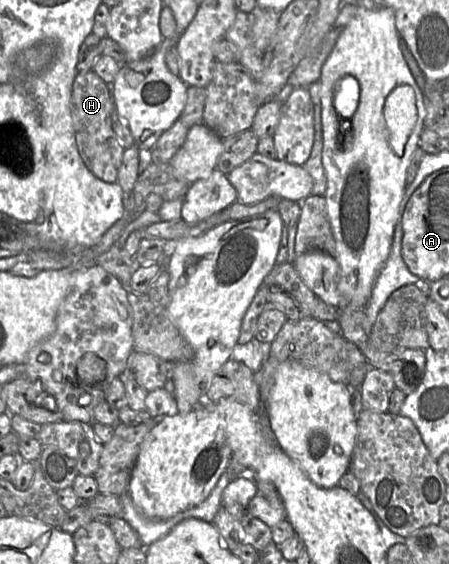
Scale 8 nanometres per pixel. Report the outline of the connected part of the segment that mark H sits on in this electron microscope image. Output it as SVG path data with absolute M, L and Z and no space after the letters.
M92 69L77 73L72 83L70 112L78 153L87 169L106 183L117 181L118 170L125 151L112 128L113 111L114 102L109 84Z

